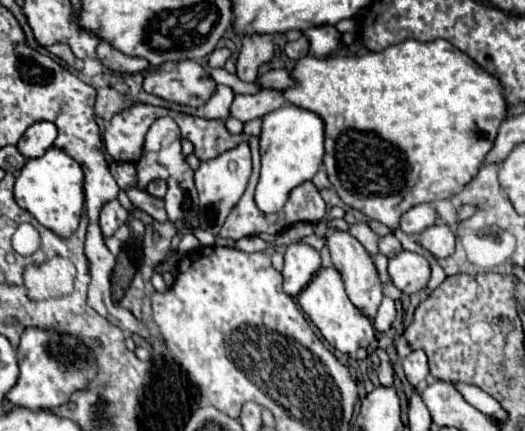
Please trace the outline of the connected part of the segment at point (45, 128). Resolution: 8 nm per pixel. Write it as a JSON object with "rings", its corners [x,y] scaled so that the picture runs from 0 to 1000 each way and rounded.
{"rings":[[[72,281],[65,285],[46,313],[42,323],[34,327],[34,346],[46,364],[53,369],[65,369],[65,364],[76,364],[88,355],[91,341],[103,336],[103,323],[107,323],[107,290],[103,285],[91,285],[91,281]]]}

